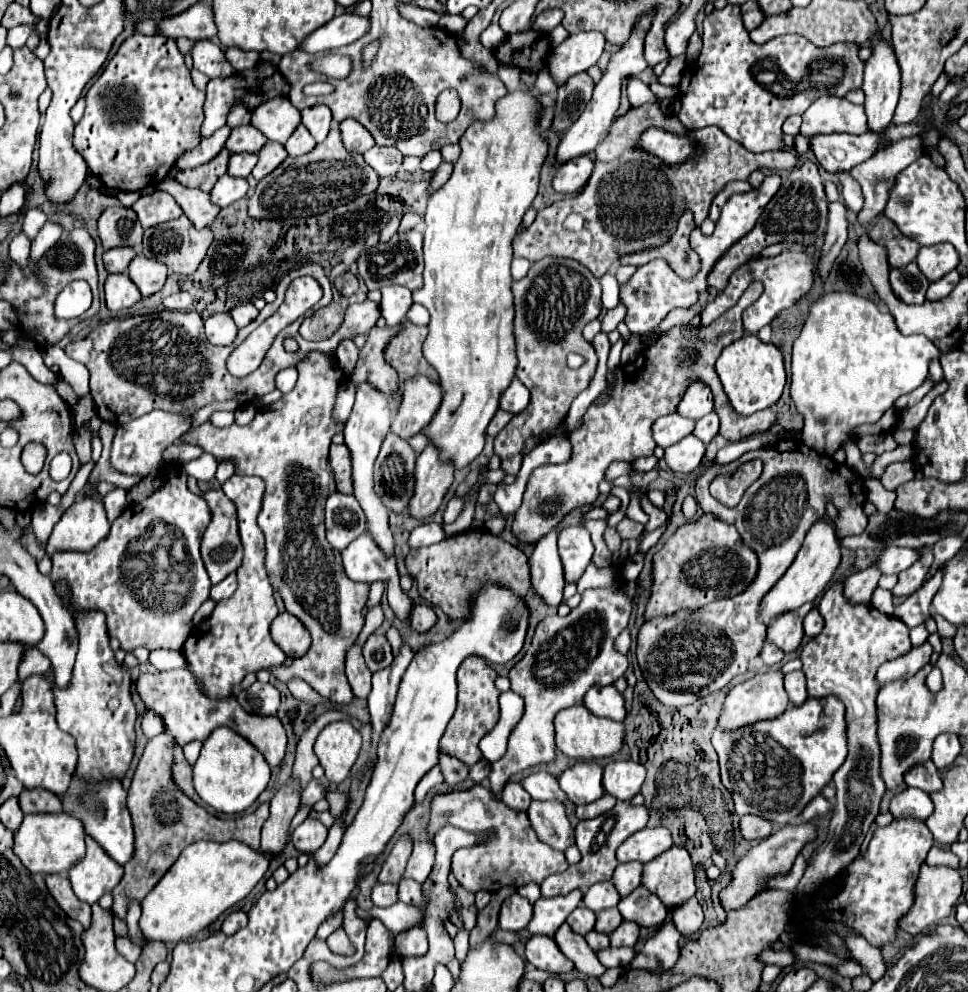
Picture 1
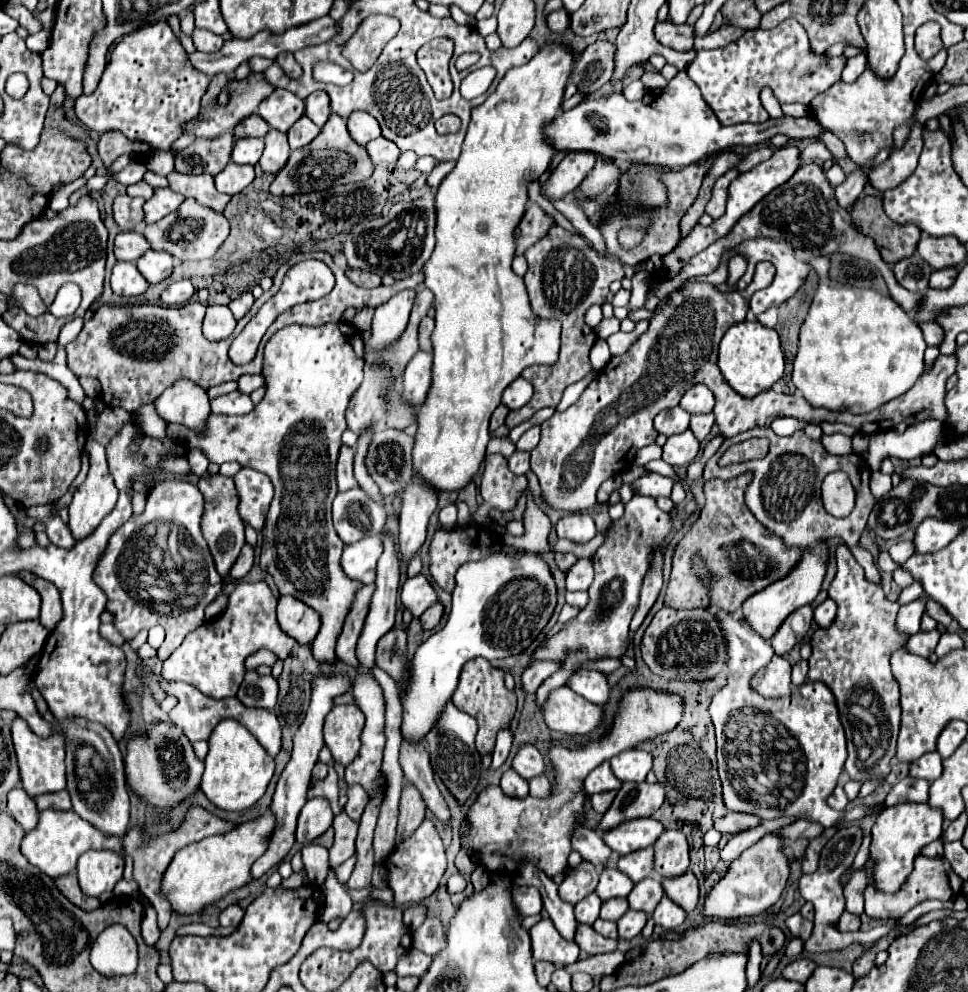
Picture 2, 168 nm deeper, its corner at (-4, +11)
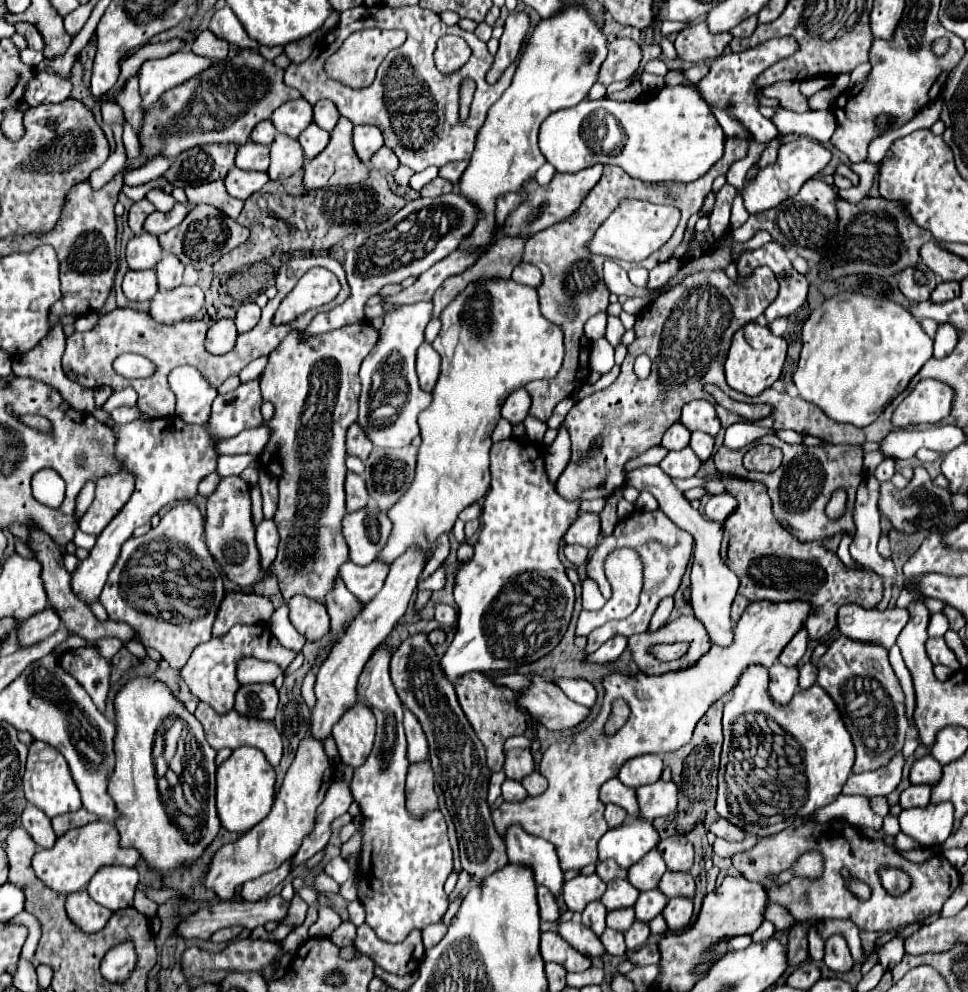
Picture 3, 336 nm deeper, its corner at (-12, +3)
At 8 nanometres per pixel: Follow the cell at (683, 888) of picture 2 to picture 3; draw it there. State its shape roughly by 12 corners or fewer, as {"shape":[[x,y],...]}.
{"shape":[[665,871],[659,891],[693,899],[696,882],[689,873]]}

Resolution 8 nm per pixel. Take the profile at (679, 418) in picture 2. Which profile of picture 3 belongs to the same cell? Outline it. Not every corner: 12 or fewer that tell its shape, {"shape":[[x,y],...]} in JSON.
{"shape":[[683,423],[671,425],[661,445],[667,451],[685,449],[691,433]]}

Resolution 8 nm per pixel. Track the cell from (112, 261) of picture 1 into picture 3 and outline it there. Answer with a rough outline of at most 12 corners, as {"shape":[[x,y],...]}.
{"shape":[[143,231],[127,243],[129,269],[155,269],[163,249]]}

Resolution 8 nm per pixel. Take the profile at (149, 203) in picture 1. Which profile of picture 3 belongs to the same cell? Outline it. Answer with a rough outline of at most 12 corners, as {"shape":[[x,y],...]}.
{"shape":[[177,203],[169,213],[151,213],[145,231],[167,233],[185,219],[187,205]]}

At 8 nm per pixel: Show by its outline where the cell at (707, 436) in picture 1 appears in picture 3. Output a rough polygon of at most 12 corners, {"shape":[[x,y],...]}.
{"shape":[[691,433],[689,447],[701,461],[713,453],[713,437]]}

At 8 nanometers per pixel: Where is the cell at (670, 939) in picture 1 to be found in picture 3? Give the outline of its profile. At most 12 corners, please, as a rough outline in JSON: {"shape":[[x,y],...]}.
{"shape":[[689,897],[669,899],[663,915],[669,929],[681,929],[693,915]]}

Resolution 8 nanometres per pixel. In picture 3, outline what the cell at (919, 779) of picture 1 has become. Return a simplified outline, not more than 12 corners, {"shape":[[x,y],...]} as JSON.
{"shape":[[931,755],[911,765],[909,781],[935,785],[943,767]]}

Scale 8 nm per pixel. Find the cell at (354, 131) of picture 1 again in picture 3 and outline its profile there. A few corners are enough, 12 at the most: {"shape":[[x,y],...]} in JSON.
{"shape":[[373,125],[353,129],[353,147],[363,163],[383,147],[383,135]]}

